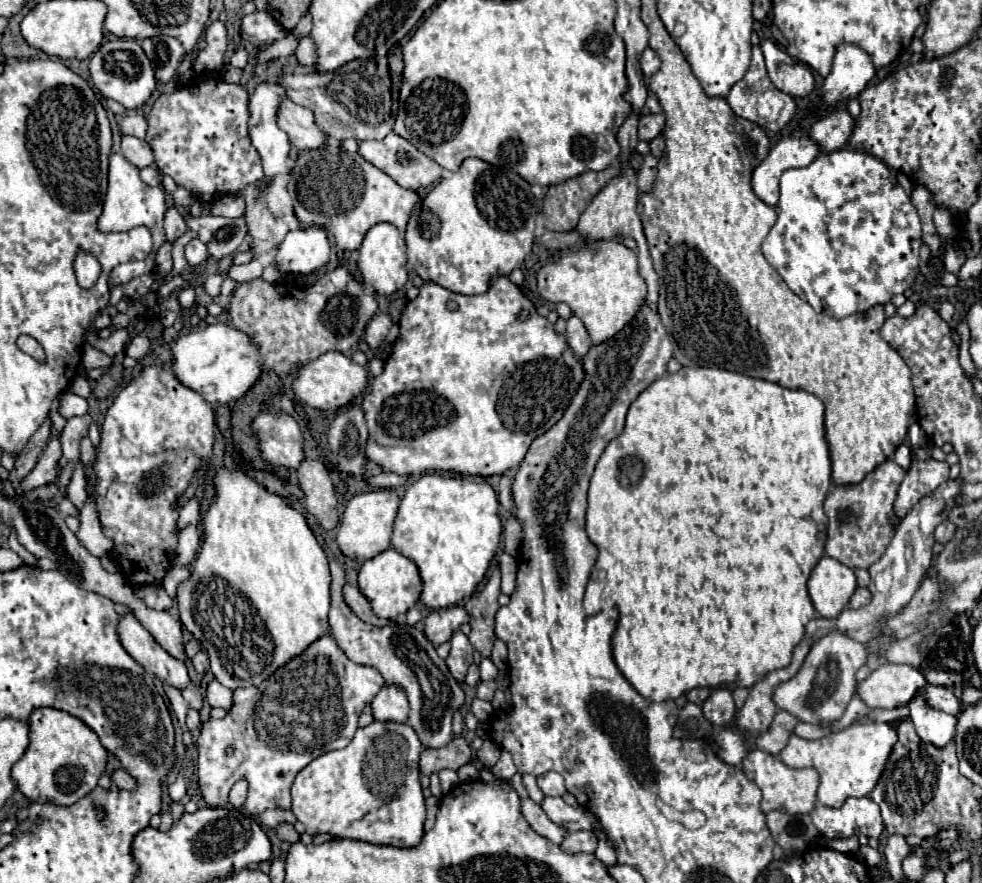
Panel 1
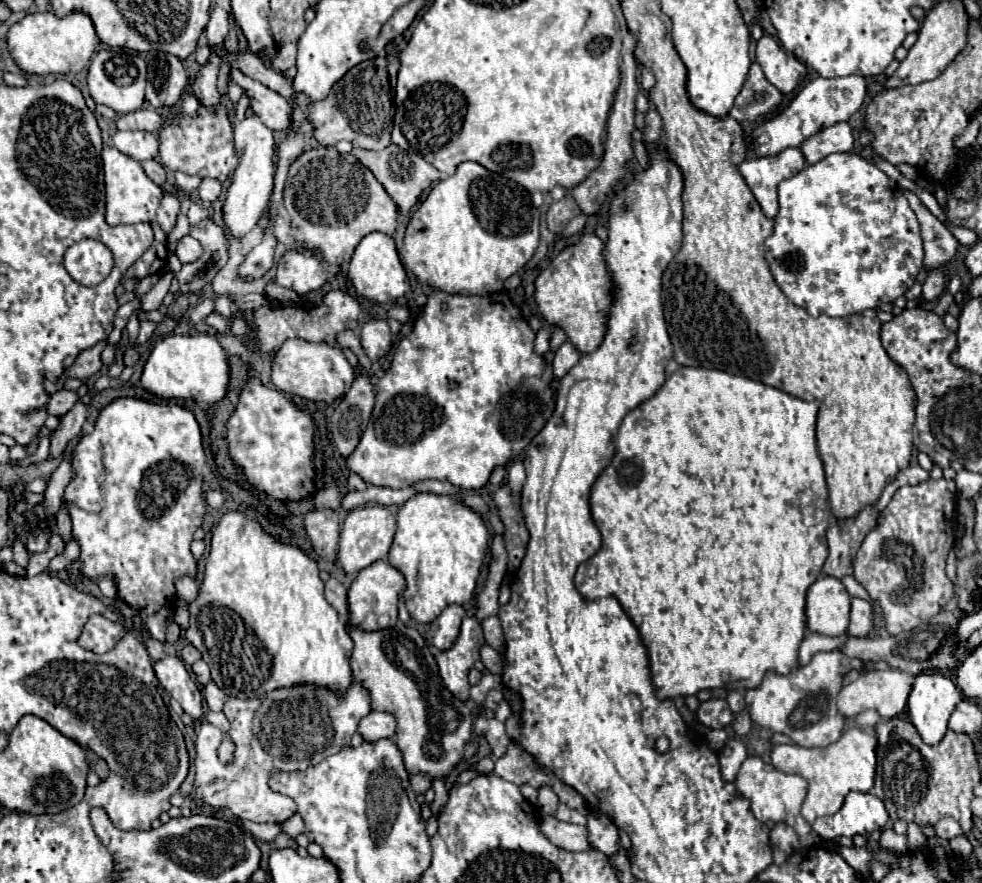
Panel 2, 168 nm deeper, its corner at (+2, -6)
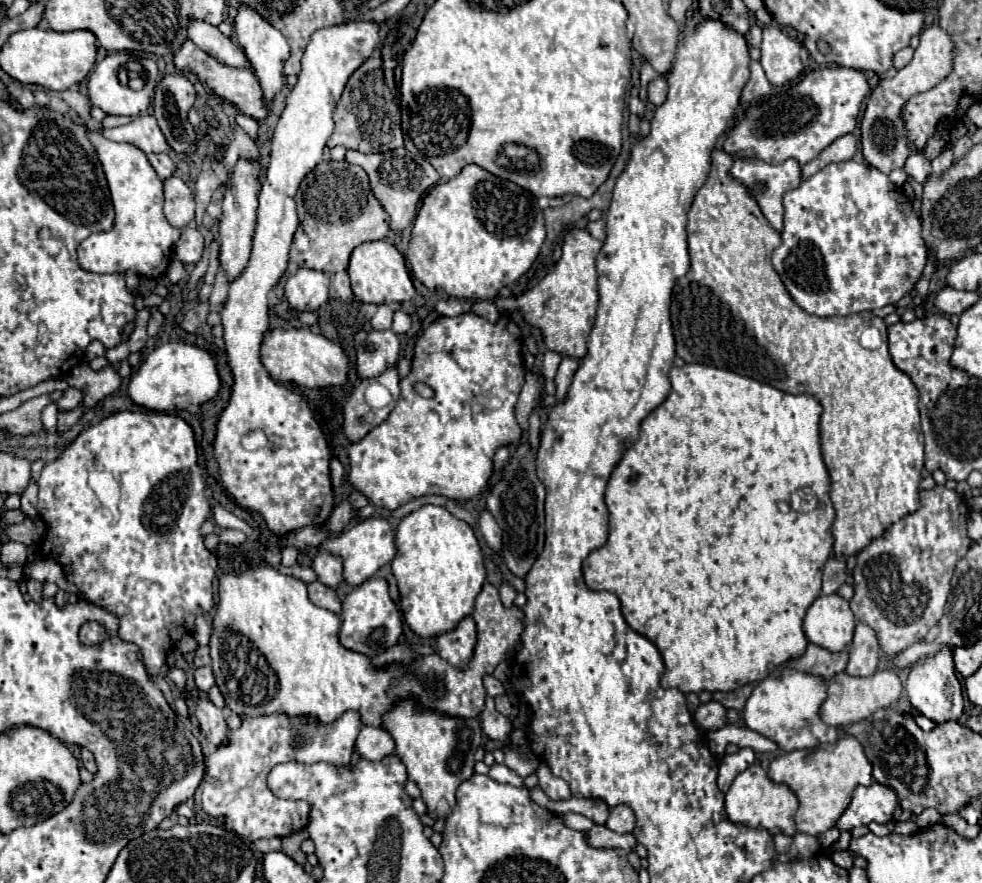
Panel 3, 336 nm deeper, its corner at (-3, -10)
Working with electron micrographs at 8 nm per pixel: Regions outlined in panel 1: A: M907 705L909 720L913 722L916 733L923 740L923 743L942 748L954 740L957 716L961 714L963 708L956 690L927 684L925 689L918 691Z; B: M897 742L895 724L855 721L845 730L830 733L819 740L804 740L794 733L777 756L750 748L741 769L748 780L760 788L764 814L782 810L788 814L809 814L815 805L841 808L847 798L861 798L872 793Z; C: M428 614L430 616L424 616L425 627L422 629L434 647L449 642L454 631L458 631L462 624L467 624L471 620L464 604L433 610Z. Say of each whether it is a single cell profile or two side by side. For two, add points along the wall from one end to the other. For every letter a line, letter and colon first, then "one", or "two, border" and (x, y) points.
A: two, border (922, 691), (922, 696), (933, 707), (956, 716)
B: two, border (777, 756), (789, 767), (809, 766), (815, 769), (819, 777), (815, 793), (818, 803)
C: one

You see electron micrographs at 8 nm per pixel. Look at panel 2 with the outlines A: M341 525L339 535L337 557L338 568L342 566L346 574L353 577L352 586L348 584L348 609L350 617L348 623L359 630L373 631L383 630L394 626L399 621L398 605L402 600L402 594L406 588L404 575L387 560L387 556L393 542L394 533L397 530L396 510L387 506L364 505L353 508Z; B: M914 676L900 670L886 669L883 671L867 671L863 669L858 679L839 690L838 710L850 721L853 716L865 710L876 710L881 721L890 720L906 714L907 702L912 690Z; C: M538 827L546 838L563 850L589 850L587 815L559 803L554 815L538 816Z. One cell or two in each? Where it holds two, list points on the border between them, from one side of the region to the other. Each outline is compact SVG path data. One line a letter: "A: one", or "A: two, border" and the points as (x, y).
A: two, border (386, 558), (378, 559), (363, 567), (353, 577)
B: one
C: two, border (553, 815), (562, 821), (586, 825)

